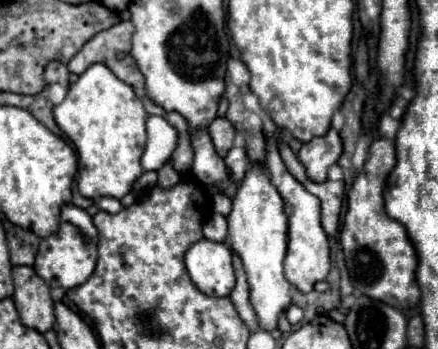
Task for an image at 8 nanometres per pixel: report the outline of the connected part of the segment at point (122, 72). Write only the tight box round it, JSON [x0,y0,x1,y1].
[67,20,145,90]

